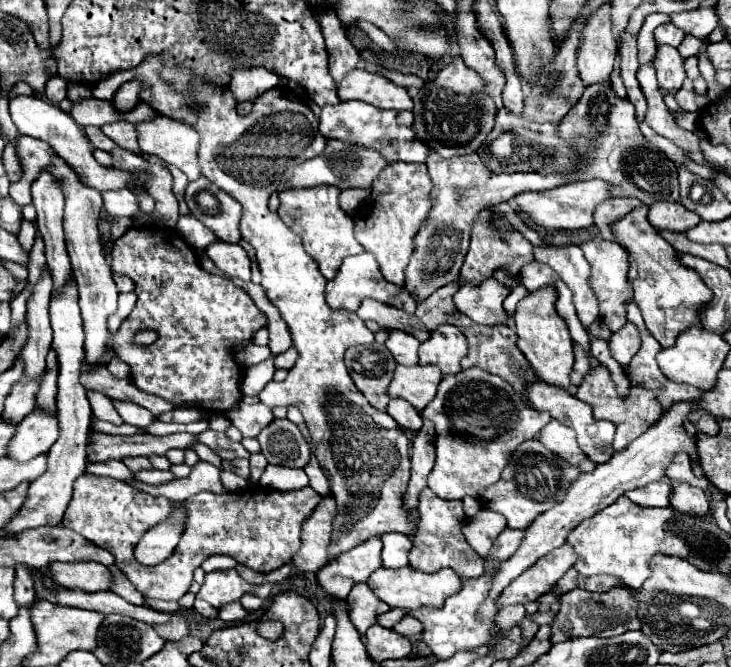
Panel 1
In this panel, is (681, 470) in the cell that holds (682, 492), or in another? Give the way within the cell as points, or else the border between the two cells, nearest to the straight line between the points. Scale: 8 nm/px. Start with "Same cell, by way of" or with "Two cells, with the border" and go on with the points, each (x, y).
Two cells, with the border (670, 481), (688, 482), (690, 485), (702, 488), (704, 491), (706, 491)

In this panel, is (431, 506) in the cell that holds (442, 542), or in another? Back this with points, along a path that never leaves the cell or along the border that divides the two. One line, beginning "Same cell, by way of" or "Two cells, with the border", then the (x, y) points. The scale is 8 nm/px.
Same cell, by way of (445, 521)

